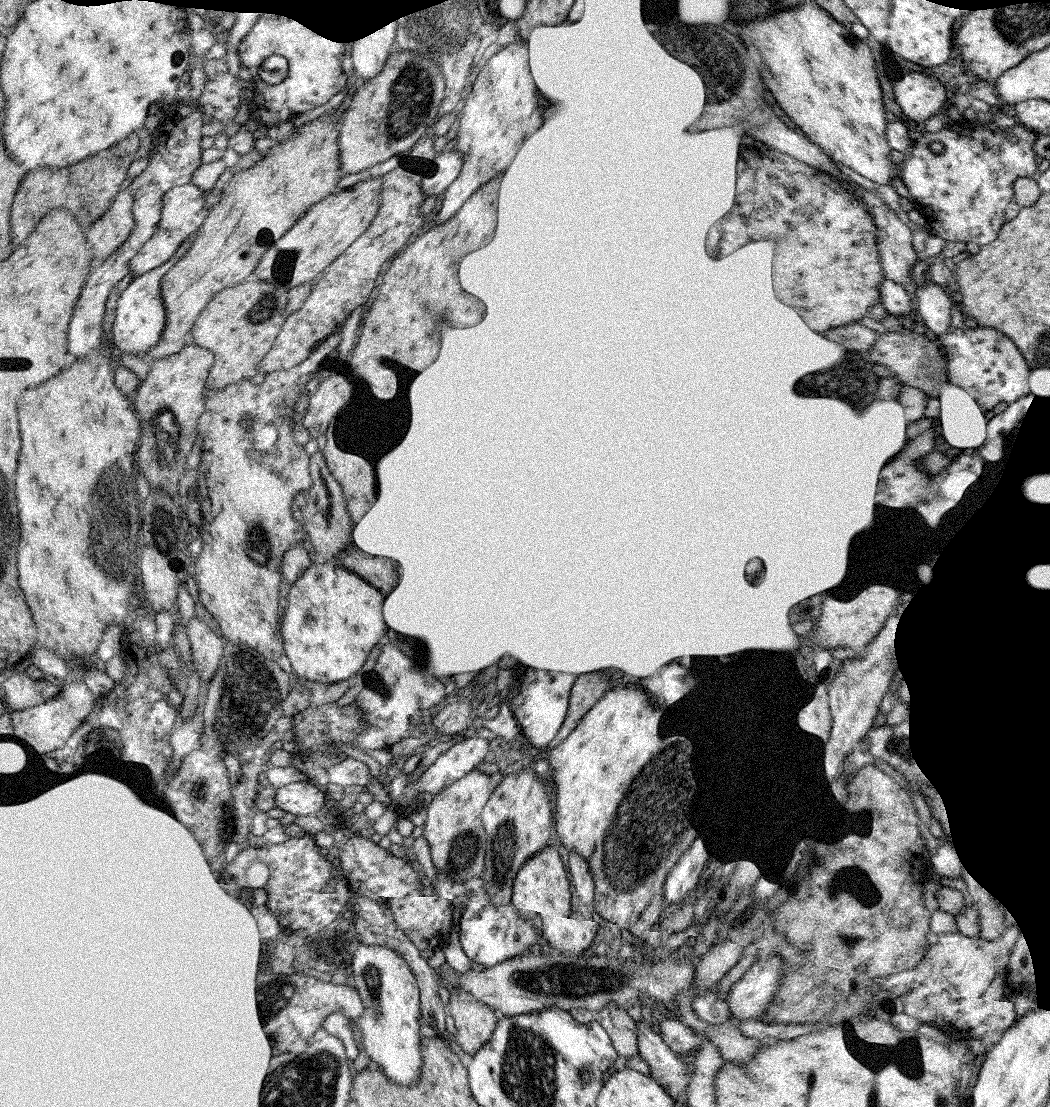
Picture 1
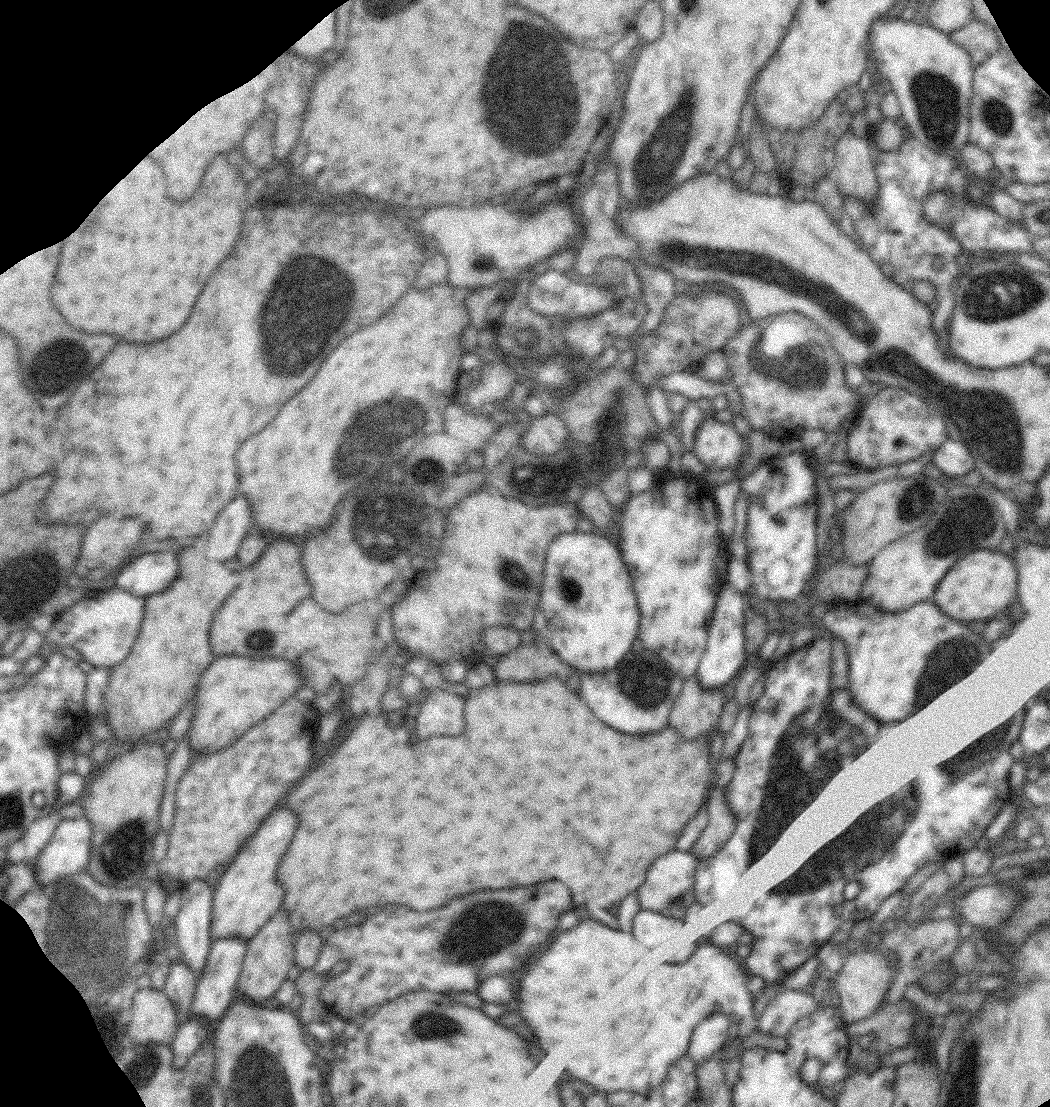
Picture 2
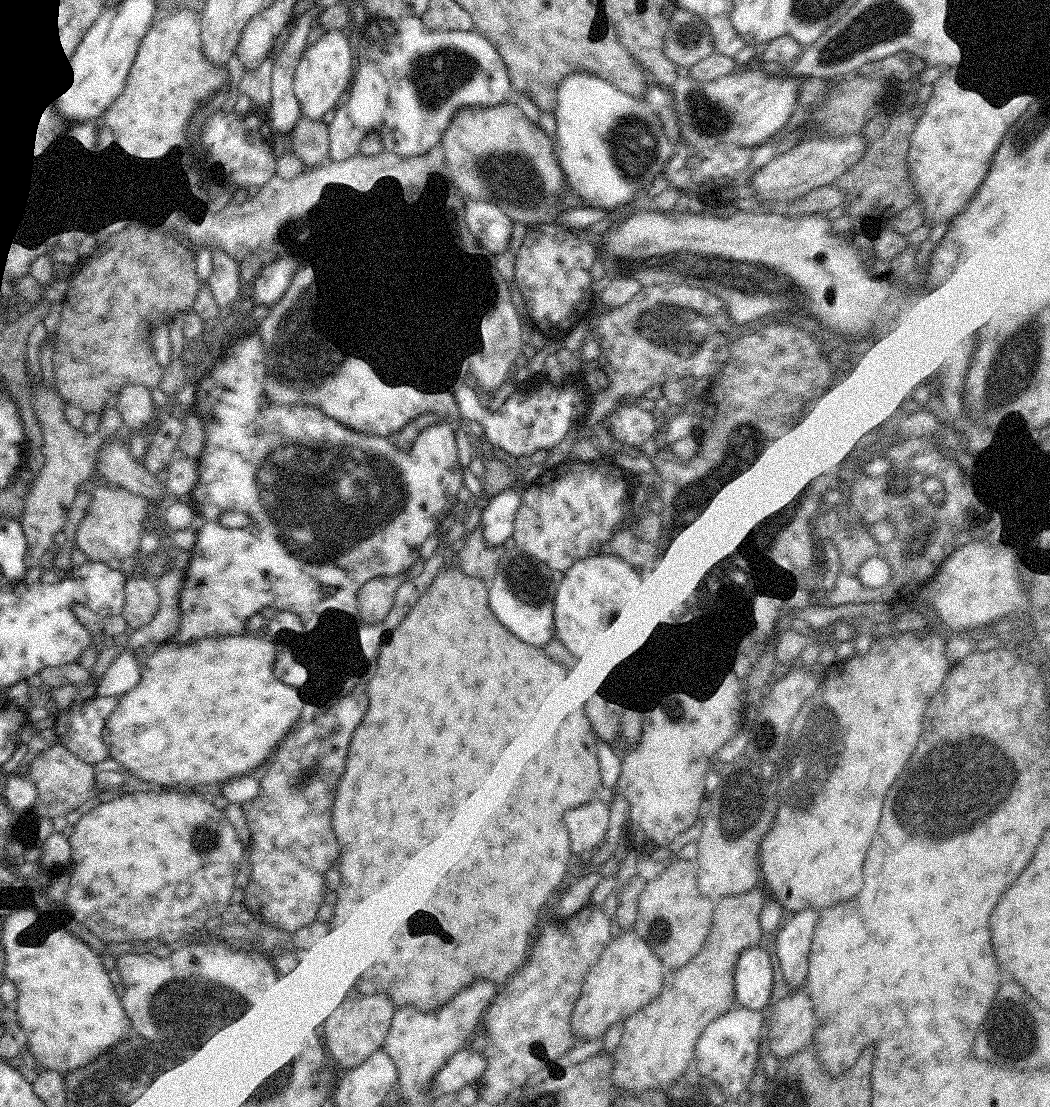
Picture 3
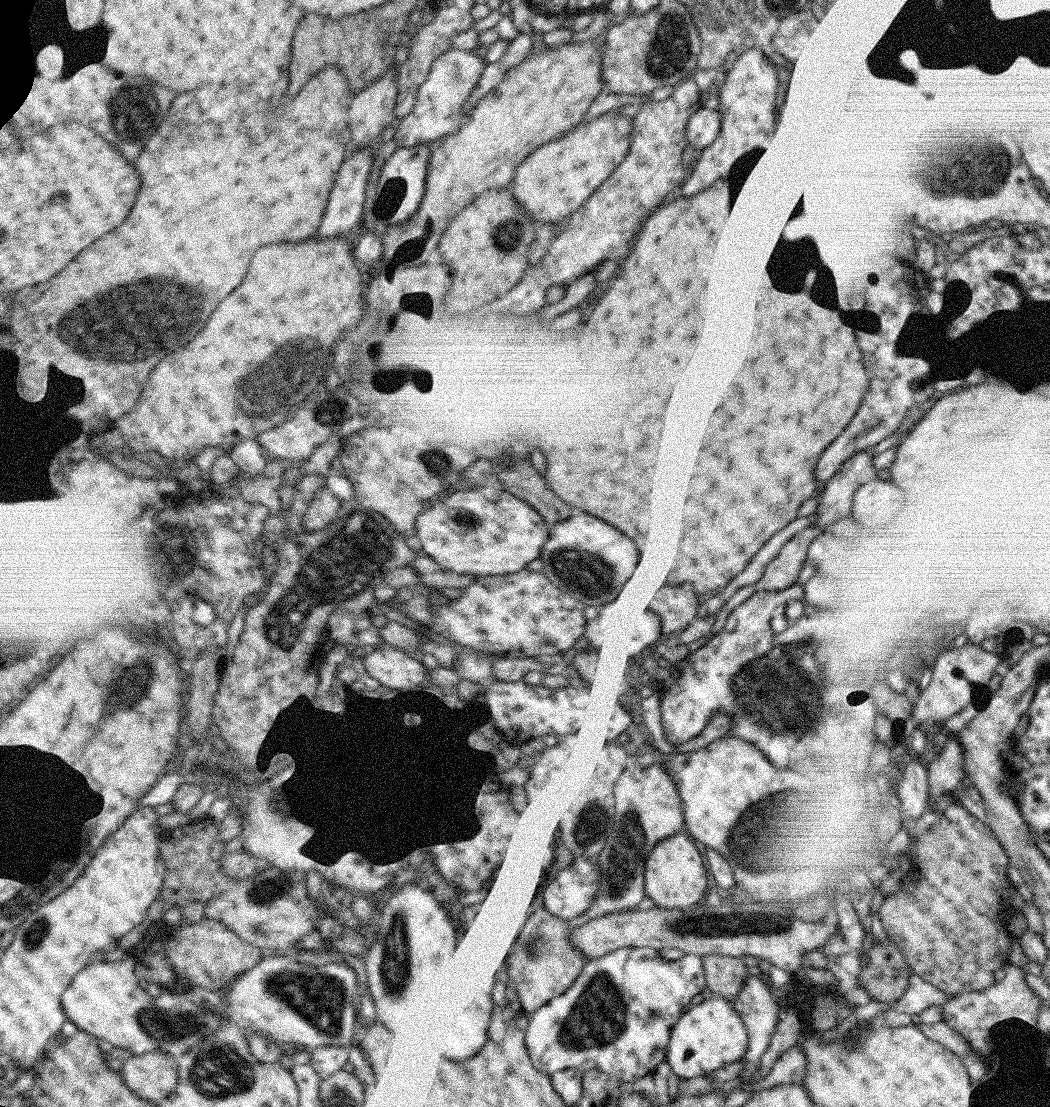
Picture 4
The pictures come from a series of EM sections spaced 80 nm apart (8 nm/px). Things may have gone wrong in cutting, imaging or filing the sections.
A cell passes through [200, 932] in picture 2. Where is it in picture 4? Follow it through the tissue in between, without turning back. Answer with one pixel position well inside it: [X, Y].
[706, 127]

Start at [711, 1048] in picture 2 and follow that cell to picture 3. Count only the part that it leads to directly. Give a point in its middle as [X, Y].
[120, 677]

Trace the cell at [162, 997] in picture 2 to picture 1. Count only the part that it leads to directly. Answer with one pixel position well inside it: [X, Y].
[551, 5]

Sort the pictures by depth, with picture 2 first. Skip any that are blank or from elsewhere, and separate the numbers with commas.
2, 3, 4, 1

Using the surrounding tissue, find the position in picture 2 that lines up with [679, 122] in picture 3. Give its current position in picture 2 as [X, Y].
[986, 258]

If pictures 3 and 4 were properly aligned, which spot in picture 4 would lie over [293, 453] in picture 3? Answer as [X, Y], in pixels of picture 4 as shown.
[802, 738]

